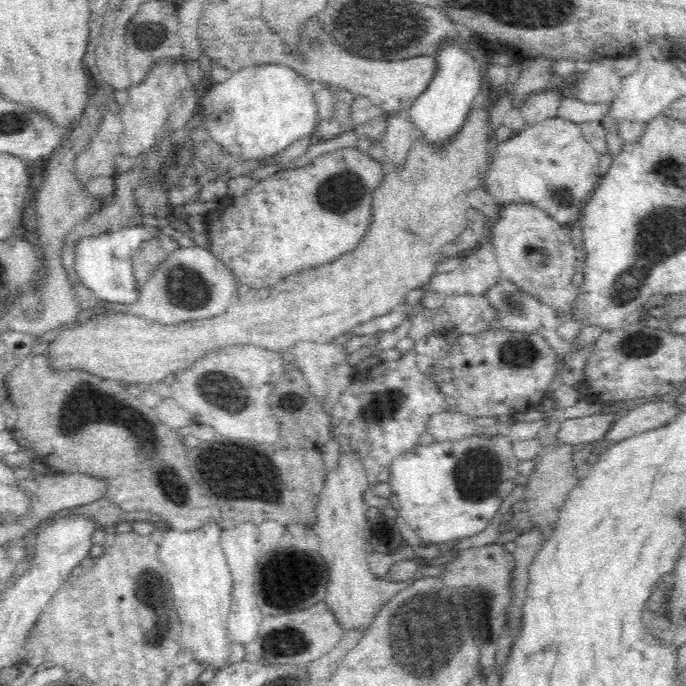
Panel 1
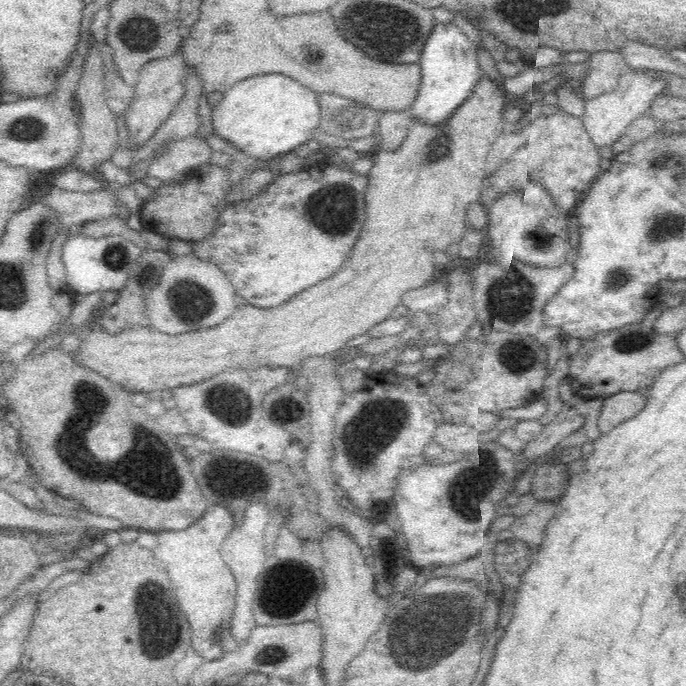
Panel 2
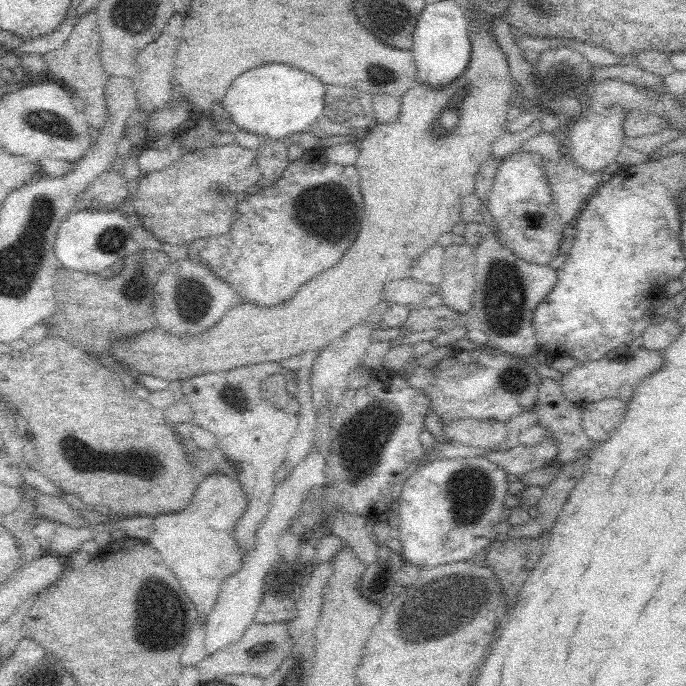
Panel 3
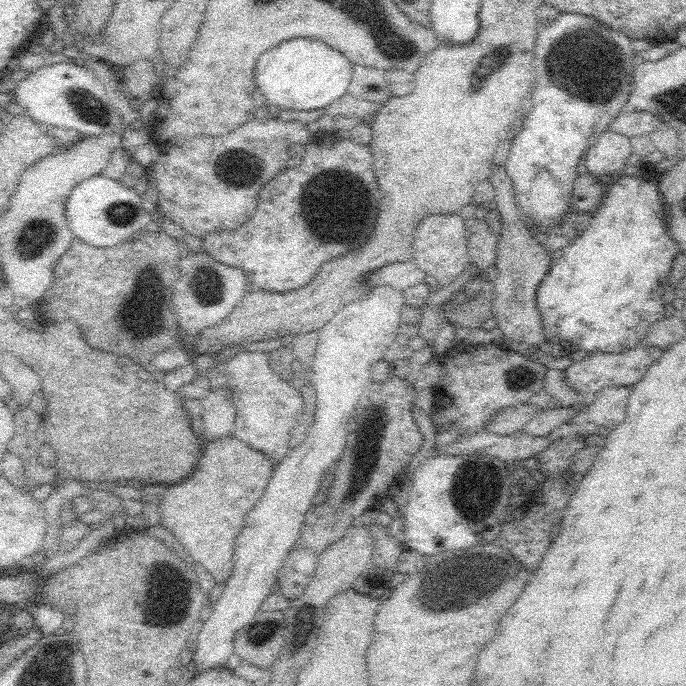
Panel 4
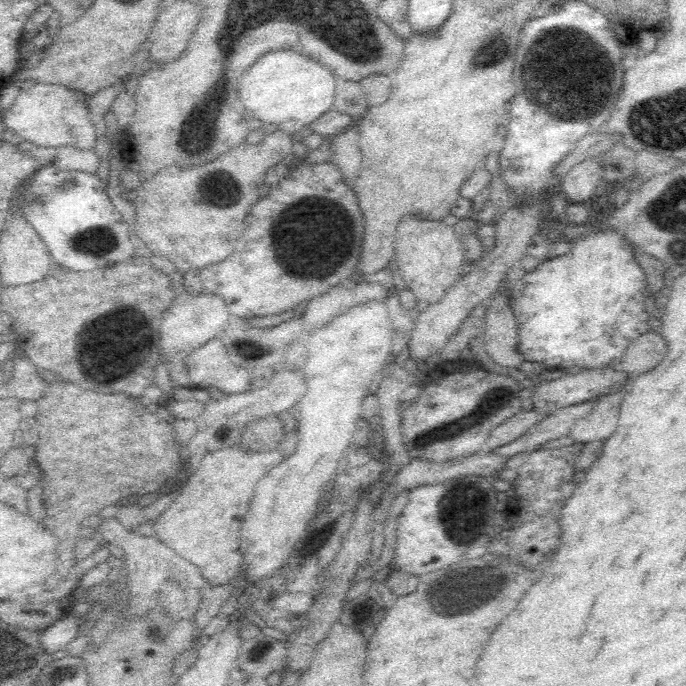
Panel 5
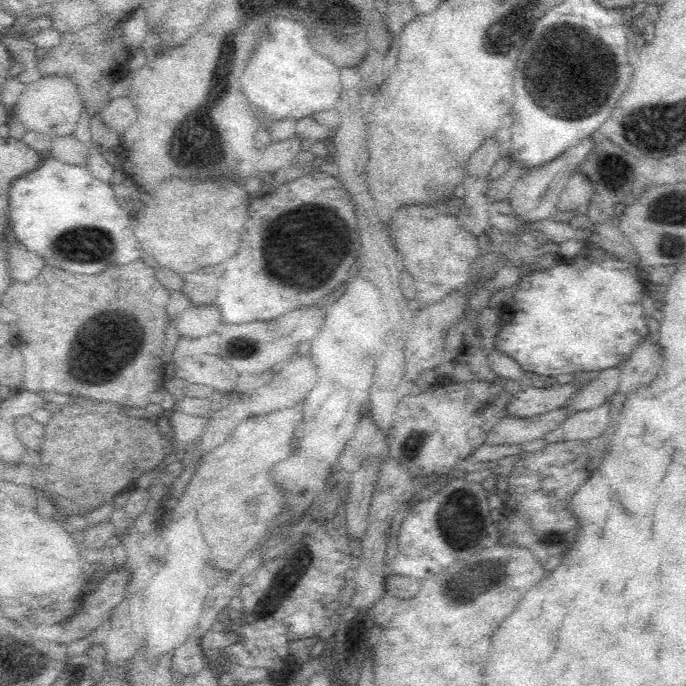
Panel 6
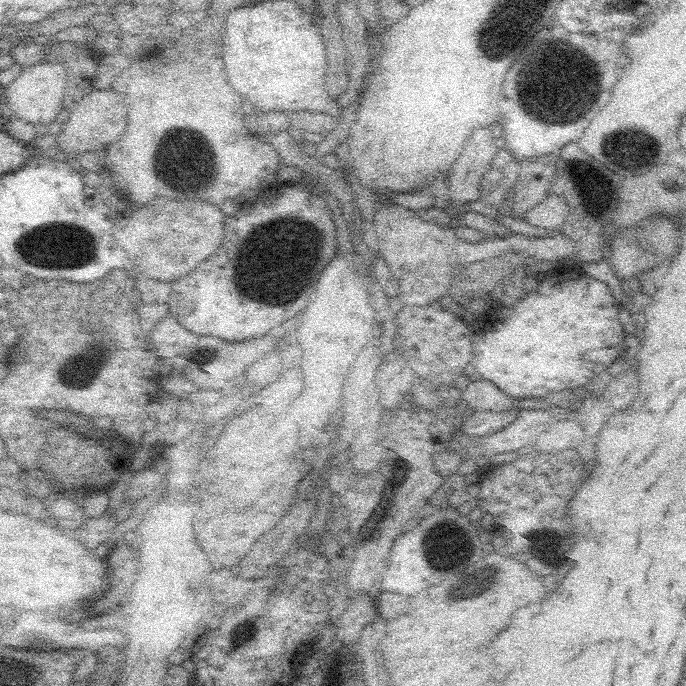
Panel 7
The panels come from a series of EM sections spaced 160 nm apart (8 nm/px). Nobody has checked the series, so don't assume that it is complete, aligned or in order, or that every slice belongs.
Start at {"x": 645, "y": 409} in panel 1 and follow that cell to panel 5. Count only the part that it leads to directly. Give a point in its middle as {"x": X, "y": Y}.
{"x": 600, "y": 424}

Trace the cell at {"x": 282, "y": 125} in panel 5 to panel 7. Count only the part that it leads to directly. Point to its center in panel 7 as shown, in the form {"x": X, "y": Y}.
{"x": 273, "y": 54}

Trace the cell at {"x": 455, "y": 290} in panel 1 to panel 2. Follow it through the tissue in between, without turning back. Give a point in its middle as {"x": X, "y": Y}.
{"x": 429, "y": 298}

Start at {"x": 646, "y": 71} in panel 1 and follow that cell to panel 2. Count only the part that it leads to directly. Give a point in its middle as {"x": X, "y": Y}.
{"x": 606, "y": 118}

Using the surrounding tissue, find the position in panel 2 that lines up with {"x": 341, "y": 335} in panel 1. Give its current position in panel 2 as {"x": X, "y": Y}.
{"x": 340, "y": 344}

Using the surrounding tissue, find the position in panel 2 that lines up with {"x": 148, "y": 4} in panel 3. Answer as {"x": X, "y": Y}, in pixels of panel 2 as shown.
{"x": 147, "y": 13}

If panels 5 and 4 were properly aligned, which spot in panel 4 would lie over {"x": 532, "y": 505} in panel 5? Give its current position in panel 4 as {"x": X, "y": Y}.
{"x": 542, "y": 491}

